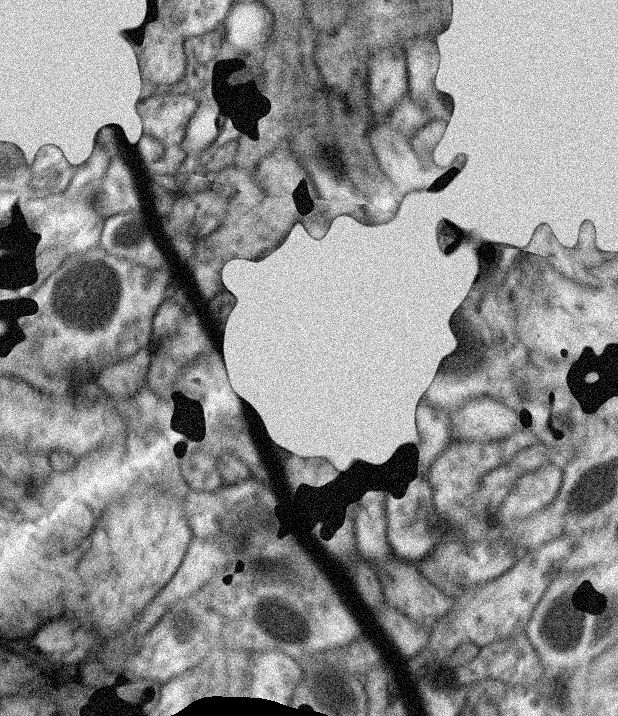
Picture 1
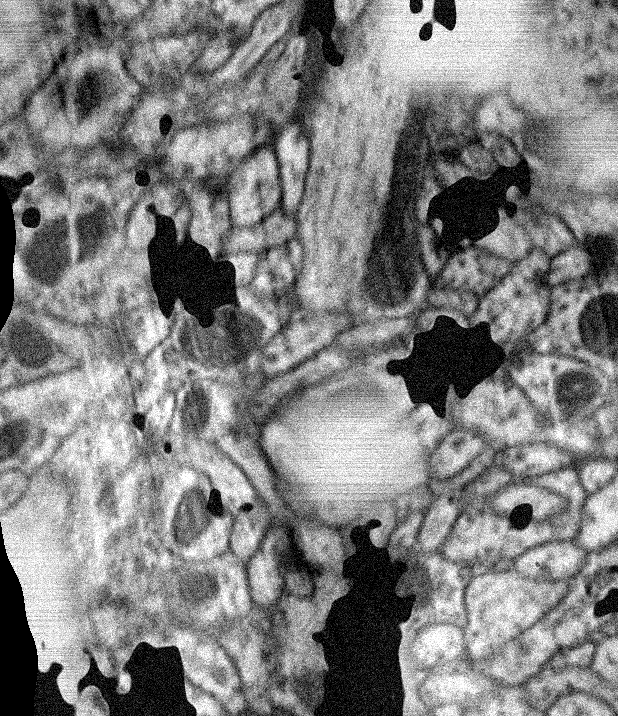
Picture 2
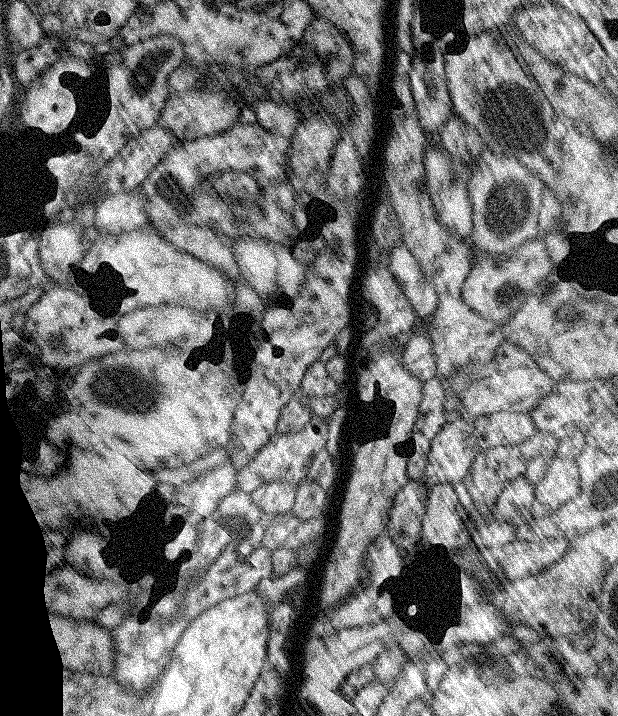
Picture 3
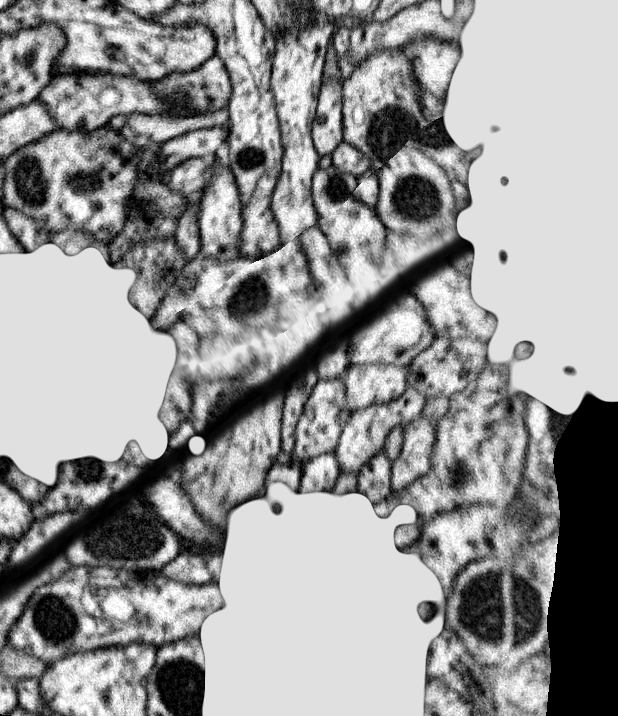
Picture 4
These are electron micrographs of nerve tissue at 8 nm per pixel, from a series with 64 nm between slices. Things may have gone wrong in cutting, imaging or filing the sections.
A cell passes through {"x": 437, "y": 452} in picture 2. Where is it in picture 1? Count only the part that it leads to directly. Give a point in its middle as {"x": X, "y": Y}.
{"x": 197, "y": 214}

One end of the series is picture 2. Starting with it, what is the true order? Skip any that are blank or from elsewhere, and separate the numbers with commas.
2, 1, 3, 4

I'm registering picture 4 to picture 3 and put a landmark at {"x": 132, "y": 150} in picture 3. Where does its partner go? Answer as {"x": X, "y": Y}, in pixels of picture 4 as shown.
{"x": 2, "y": 125}

